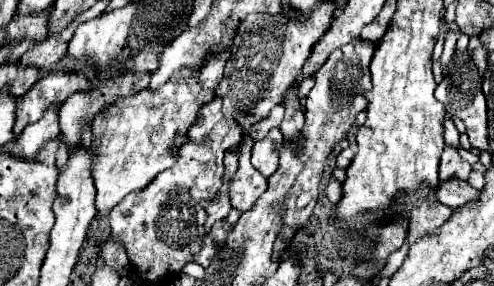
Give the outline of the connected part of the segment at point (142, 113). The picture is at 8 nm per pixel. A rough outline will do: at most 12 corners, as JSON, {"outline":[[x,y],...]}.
{"outline":[[230,50],[92,124],[96,210],[172,168],[172,136],[212,100]]}

